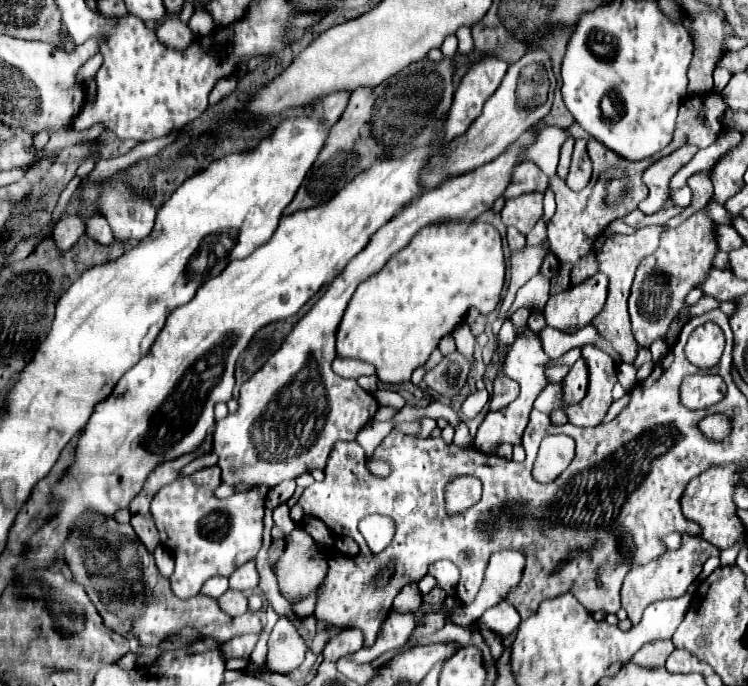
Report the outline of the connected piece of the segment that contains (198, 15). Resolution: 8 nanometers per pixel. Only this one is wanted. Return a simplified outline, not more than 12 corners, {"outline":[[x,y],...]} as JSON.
{"outline":[[196,5],[188,27],[196,37],[204,37],[214,31],[214,19]]}

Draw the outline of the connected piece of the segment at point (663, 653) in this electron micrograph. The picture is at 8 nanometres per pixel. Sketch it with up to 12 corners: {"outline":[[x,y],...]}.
{"outline":[[654,641],[642,647],[632,663],[662,667],[674,643]]}

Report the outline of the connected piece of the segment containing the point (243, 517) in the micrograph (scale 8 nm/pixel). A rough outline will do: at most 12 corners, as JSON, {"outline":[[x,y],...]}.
{"outline":[[176,479],[152,515],[180,599],[262,547],[264,497],[226,505]]}

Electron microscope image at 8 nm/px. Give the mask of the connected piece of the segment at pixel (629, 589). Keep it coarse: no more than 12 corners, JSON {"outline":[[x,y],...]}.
{"outline":[[684,535],[678,551],[632,566],[622,607],[632,623],[658,599],[682,597],[710,555]]}

